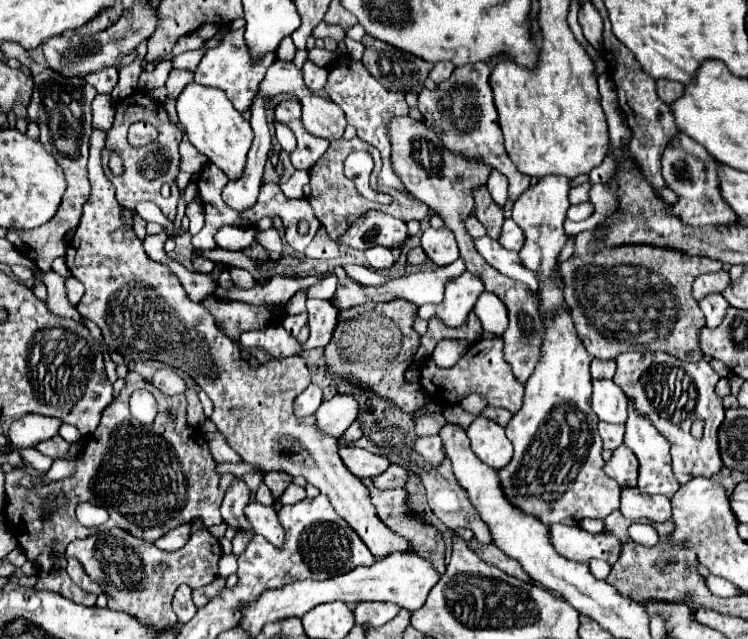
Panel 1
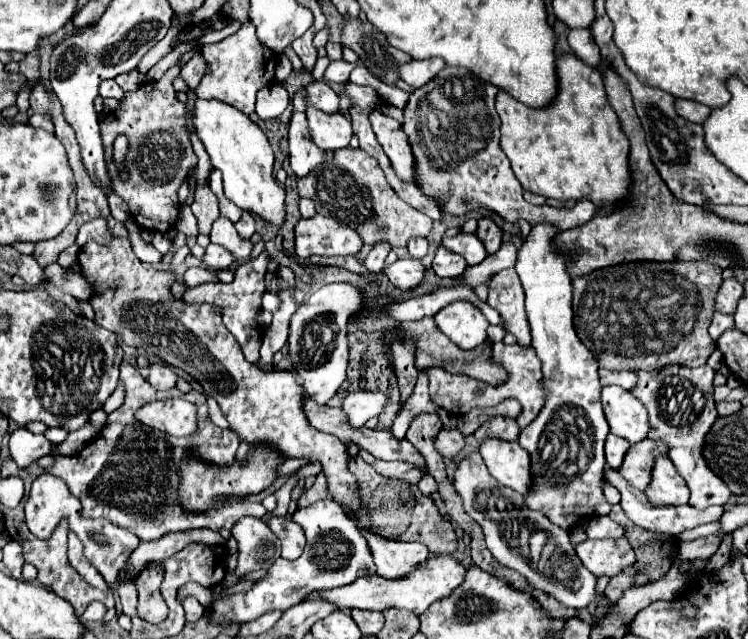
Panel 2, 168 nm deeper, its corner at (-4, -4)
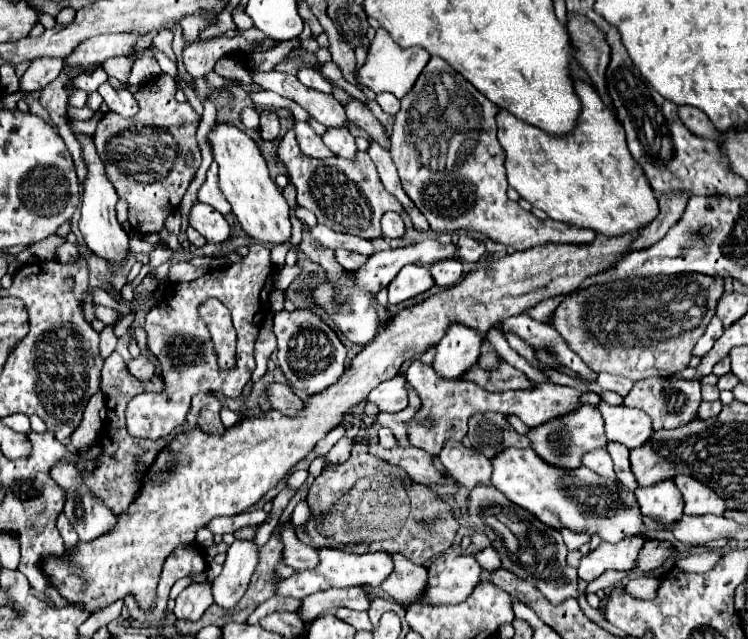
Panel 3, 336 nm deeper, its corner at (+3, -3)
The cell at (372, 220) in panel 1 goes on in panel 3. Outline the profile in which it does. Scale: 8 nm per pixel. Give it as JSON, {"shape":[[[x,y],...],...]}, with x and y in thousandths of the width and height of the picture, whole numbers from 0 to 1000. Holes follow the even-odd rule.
{"shape":[[[449,391],[449,407],[463,423],[476,423],[476,416],[484,416],[492,404],[487,404],[487,397],[476,397],[476,394],[468,394],[468,391]]]}

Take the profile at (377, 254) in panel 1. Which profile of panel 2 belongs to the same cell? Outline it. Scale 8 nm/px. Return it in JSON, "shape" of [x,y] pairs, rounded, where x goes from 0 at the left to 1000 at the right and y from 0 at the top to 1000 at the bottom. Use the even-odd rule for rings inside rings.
{"shape":[[[541,405],[541,408],[528,408],[515,430],[520,433],[520,440],[536,452],[536,455],[549,455],[555,449],[560,449],[560,443],[566,440],[571,427],[571,418],[566,415],[566,408],[560,405]]]}

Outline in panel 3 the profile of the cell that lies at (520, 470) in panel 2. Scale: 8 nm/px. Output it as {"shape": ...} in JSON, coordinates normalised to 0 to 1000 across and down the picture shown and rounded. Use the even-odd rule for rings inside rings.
{"shape":[[[679,701],[658,717],[658,757],[674,776],[711,801],[722,817],[738,826],[762,826],[767,833],[802,836],[810,848],[829,848],[850,836],[896,845],[893,833],[872,833],[856,814],[856,795],[845,767],[834,767],[818,751],[807,751],[783,729],[770,736],[751,736],[730,726],[711,701]]]}

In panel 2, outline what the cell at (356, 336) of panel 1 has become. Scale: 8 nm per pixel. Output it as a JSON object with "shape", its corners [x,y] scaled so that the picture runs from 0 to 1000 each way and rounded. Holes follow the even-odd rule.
{"shape":[[[566,496],[560,502],[547,502],[547,515],[557,534],[557,577],[590,574],[600,584],[624,587],[624,590],[632,590],[632,593],[654,599],[654,603],[667,603],[667,599],[675,599],[680,593],[678,581],[667,568],[656,565],[656,537],[646,537],[630,549],[619,549],[619,546],[608,543],[608,537],[603,537],[598,531],[598,524],[592,524],[587,518],[587,512],[582,509],[582,502],[576,496]]]}

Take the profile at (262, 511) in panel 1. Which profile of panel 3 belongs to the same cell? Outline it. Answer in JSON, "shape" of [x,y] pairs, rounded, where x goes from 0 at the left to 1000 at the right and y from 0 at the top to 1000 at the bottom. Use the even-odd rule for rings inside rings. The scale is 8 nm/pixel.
{"shape":[[[374,817],[374,845],[380,851],[377,873],[382,886],[390,886],[393,892],[412,892],[425,883],[425,867],[420,858],[398,845],[393,823],[388,817]]]}

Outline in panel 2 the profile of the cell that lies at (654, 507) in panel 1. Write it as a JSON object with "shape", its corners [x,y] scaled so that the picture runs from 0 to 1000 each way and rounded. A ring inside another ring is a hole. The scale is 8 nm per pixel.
{"shape":[[[817,731],[806,737],[806,753],[814,756],[814,759],[820,759],[822,765],[828,765],[828,772],[830,772],[830,793],[833,793],[836,806],[838,806],[849,822],[854,822],[857,828],[873,831],[873,834],[884,834],[884,837],[908,840],[908,837],[910,837],[913,831],[918,831],[918,828],[926,828],[926,825],[940,822],[940,818],[961,815],[964,806],[967,806],[967,800],[969,800],[967,793],[945,793],[945,797],[934,800],[934,797],[926,797],[924,790],[913,790],[913,793],[873,793],[873,790],[862,781],[862,772],[860,772],[860,768],[844,762],[844,759],[828,743],[828,737],[822,737],[822,734],[817,734]]]}

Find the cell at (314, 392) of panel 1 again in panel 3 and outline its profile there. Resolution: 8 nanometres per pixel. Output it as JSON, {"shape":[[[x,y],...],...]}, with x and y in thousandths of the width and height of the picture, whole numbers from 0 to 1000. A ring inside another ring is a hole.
{"shape":[[[417,482],[366,488],[366,523],[372,529],[372,570],[393,613],[401,620],[420,620],[449,601],[460,585],[463,545],[452,523]]]}

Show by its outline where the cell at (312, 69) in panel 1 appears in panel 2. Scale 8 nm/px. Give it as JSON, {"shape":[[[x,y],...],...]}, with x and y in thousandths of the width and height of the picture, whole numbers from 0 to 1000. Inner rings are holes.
{"shape":[[[416,127],[408,133],[408,158],[437,180],[453,177],[453,149],[432,127]]]}

